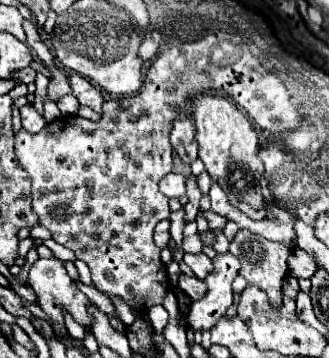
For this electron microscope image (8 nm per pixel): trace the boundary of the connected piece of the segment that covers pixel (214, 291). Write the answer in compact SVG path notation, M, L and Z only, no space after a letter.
M227 251L217 253L213 259L215 269L207 275L205 283L209 287L207 295L201 301L195 301L189 309L189 315L181 319L181 325L189 325L193 331L207 331L225 315L233 303L231 283L239 273L239 261Z

